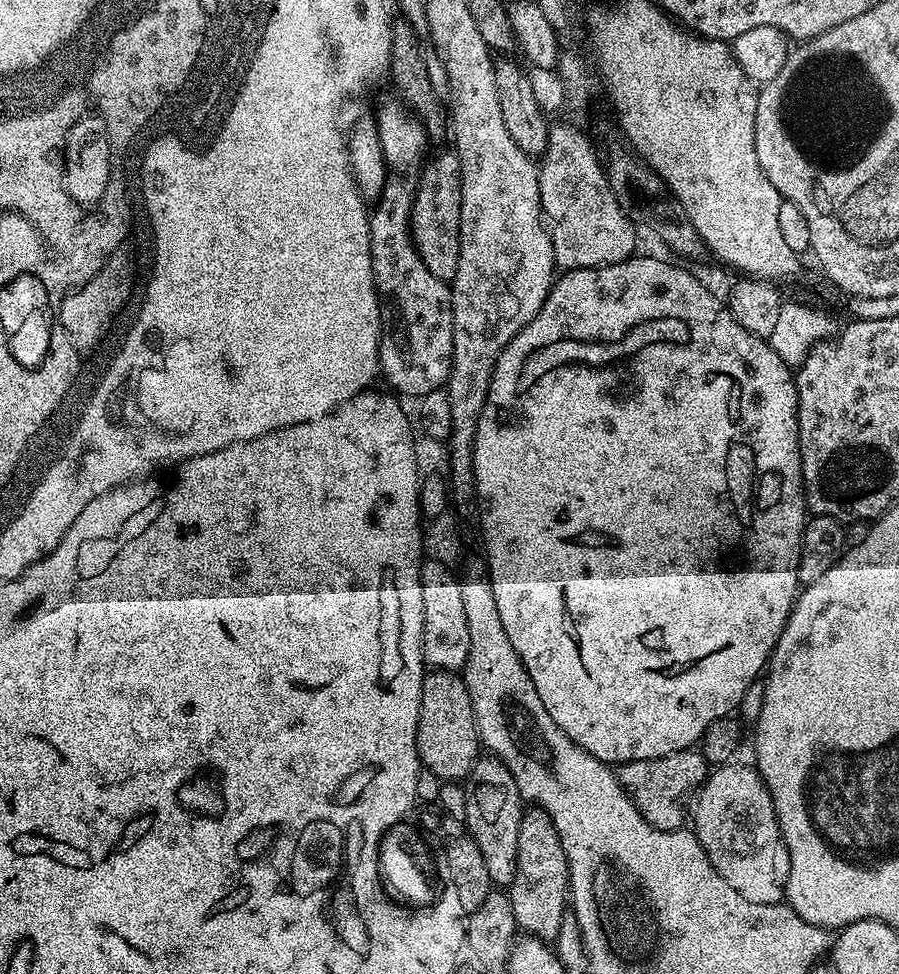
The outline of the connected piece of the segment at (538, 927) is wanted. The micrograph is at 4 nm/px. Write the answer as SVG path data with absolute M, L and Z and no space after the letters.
M525 811L520 819L516 873L506 891L510 898L510 906L514 906L517 929L529 937L536 937L545 942L555 941L570 900L568 859L554 826L543 811Z

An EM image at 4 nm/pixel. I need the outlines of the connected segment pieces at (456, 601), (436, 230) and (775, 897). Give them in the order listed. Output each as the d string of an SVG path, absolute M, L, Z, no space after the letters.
M436 564L424 569L424 629L421 642L423 657L429 669L459 673L470 652L470 626L466 626L466 610L461 607L460 593L451 576Z
M455 151L440 152L425 163L420 174L420 189L416 192L412 207L412 244L422 262L426 262L426 270L430 270L434 278L445 282L450 282L458 270L461 210L460 160Z
M729 762L713 767L698 790L694 829L706 858L742 898L759 904L779 904L792 869L784 832L770 798L770 790L755 767Z

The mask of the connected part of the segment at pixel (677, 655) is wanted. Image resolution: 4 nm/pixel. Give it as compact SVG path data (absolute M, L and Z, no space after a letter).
M633 254L633 255L632 255L632 257L630 257L630 259L629 259L629 260L623 260L623 261L622 261L622 262L618 262L618 263L617 263L617 264L607 264L607 265L606 265L606 266L602 266L602 267L601 267L601 268L574 268L574 269L571 269L571 270L568 270L568 271L565 271L565 272L564 272L564 273L563 273L563 275L561 275L561 276L560 276L560 277L559 277L559 279L557 279L557 280L556 280L556 281L555 281L555 283L553 283L553 285L552 285L552 289L551 289L551 290L549 290L549 291L548 291L548 297L547 297L547 298L546 298L546 302L545 302L545 303L544 303L544 305L543 305L543 306L542 306L542 310L538 310L538 314L537 314L537 315L536 315L536 317L535 317L535 318L534 318L534 319L532 319L532 320L531 320L531 322L529 322L529 324L527 324L527 325L526 325L526 327L525 327L525 328L524 328L524 329L523 329L523 330L521 330L521 331L520 331L520 332L519 332L519 334L517 334L517 335L516 335L516 337L514 337L514 338L513 338L513 340L512 340L512 341L511 341L511 342L509 342L509 344L507 344L507 346L505 346L505 348L504 348L504 352L503 352L503 353L502 353L502 355L501 355L501 356L500 356L500 357L499 357L499 358L498 358L498 362L497 362L497 363L496 363L496 365L495 365L495 366L494 366L494 374L493 374L493 375L492 375L492 381L491 381L491 382L490 382L490 390L489 390L489 391L488 391L488 397L487 397L487 398L486 398L486 402L485 402L485 403L484 403L484 405L483 405L483 406L482 406L482 410L481 410L481 411L480 411L480 422L479 422L479 424L477 424L477 426L476 426L476 437L475 437L475 438L474 438L474 442L473 442L473 443L472 443L472 475L473 475L473 477L474 477L474 492L475 492L475 495L476 495L476 496L477 496L477 497L478 497L478 508L479 508L479 511L480 511L480 513L479 513L479 516L478 516L478 524L479 524L479 527L480 527L480 528L481 528L481 529L482 529L482 548L483 548L483 551L484 551L484 552L485 552L485 553L486 553L486 559L487 559L487 561L488 561L488 583L489 583L489 584L491 584L491 585L492 585L492 588L493 588L493 589L494 589L494 591L496 591L496 601L497 601L497 602L498 602L498 618L502 618L502 630L506 630L506 638L510 638L510 646L514 646L514 650L515 650L515 651L516 651L516 653L517 653L517 654L518 654L518 658L519 658L519 659L520 659L520 660L521 660L521 662L523 662L523 664L524 664L524 665L525 665L525 666L526 666L526 670L527 670L527 671L528 671L528 673L529 673L529 674L530 674L530 682L534 682L534 686L535 686L535 687L536 687L536 693L537 693L537 694L538 694L538 698L542 698L542 706L543 706L543 707L544 707L544 709L545 709L545 710L546 710L546 714L550 714L550 718L554 718L554 722L555 722L555 723L556 723L556 724L557 724L557 725L558 725L558 726L559 726L559 728L560 728L560 729L562 729L562 730L563 730L563 732L565 732L565 734L567 734L567 736L568 736L568 737L569 737L569 738L570 738L570 739L571 739L571 740L572 740L572 741L574 741L574 743L576 743L576 745L578 745L578 747L579 747L579 748L581 748L581 749L582 749L582 750L586 750L586 751L587 751L587 752L589 752L589 753L590 753L590 754L591 754L591 755L592 755L592 756L593 756L593 757L594 757L594 758L598 758L598 759L599 759L599 760L600 760L600 762L601 762L601 764L606 764L606 765L609 765L609 766L619 766L619 765L621 765L621 764L625 764L625 763L626 763L626 762L638 762L638 761L639 761L639 760L647 760L647 761L650 761L650 760L653 760L653 759L654 759L654 758L662 758L662 757L663 757L663 756L665 756L665 755L666 755L666 754L674 754L674 753L675 753L675 752L686 752L686 751L689 751L689 749L691 749L691 748L692 748L692 747L693 747L693 746L696 746L696 745L699 745L699 744L700 744L700 743L701 743L701 741L703 741L703 739L704 739L704 732L705 732L705 731L706 731L706 729L708 729L708 727L709 727L709 726L710 726L710 725L711 725L711 724L713 724L713 723L714 723L714 722L715 722L715 720L722 720L722 719L725 719L725 718L728 718L728 717L731 717L731 716L732 716L732 715L733 715L733 713L732 713L732 711L734 711L734 710L735 710L735 708L736 708L736 707L738 707L738 706L739 706L739 704L740 704L740 703L742 703L742 702L743 702L743 700L744 700L744 695L746 695L746 694L747 694L747 692L748 692L748 691L750 691L750 690L751 690L751 688L752 688L752 683L754 683L754 682L755 682L755 680L756 680L756 679L758 679L758 680L757 680L757 681L759 681L759 680L760 680L760 679L761 679L761 676L762 676L762 673L763 673L763 672L764 672L764 671L765 671L765 669L767 669L767 666L768 666L768 661L769 661L769 660L771 660L771 658L772 658L772 652L773 652L773 651L774 651L774 650L775 650L775 649L776 649L776 643L777 643L777 642L778 642L778 638L779 638L779 637L780 637L780 635L781 635L781 634L782 634L782 630L783 630L783 629L784 629L784 627L785 627L785 626L786 626L786 622L787 622L787 621L788 621L788 616L789 616L789 614L790 614L790 613L791 613L791 612L792 612L792 606L793 606L793 604L795 604L795 603L796 603L796 597L797 597L797 595L798 595L798 589L799 589L799 588L800 588L800 587L801 587L801 583L800 583L800 579L799 579L799 578L798 578L798 574L797 574L797 573L796 573L796 571L797 571L797 570L798 570L798 566L799 566L799 565L800 565L800 543L801 543L801 542L802 542L802 534L803 534L803 533L804 533L804 525L805 525L805 523L806 523L806 501L805 501L805 498L804 498L804 479L803 479L803 478L802 478L802 470L801 470L801 469L800 469L800 439L799 439L799 438L798 438L798 394L797 394L797 393L796 393L796 378L795 378L795 375L794 375L794 372L793 372L793 369L791 369L791 368L789 368L789 366L788 366L788 364L787 364L787 363L786 363L786 362L782 362L782 358L778 358L778 354L774 354L774 350L773 350L773 349L772 349L772 345L771 345L771 343L769 343L769 341L768 341L768 340L767 340L767 339L765 339L765 337L763 337L763 336L755 336L755 335L754 335L754 334L750 334L750 330L746 330L746 329L745 329L745 328L743 328L743 327L742 327L742 326L738 326L738 322L737 322L737 321L736 321L736 320L735 320L735 318L734 318L734 317L732 317L732 315L731 315L731 314L729 314L729 312L727 312L727 311L726 311L726 310L725 310L725 308L726 308L726 304L725 304L725 301L724 301L724 300L723 300L723 299L721 299L721 297L720 297L720 300L719 300L719 298L718 298L718 297L716 297L716 296L715 296L715 294L714 294L714 293L712 293L712 292L711 292L711 290L710 290L710 289L708 289L708 288L707 288L707 286L706 286L706 285L704 285L704 284L703 284L703 282L702 282L702 281L700 281L700 280L699 280L699 278L698 278L698 277L696 277L696 276L695 276L695 274L694 274L694 273L692 273L692 272L687 272L687 270L686 270L686 269L684 269L684 268L679 268L679 266L678 266L678 265L676 265L676 264L671 264L671 262L670 262L670 261L668 261L668 260L659 260L659 258L658 258L658 257L656 257L656 256L640 256L640 255L641 255L641 254Z

